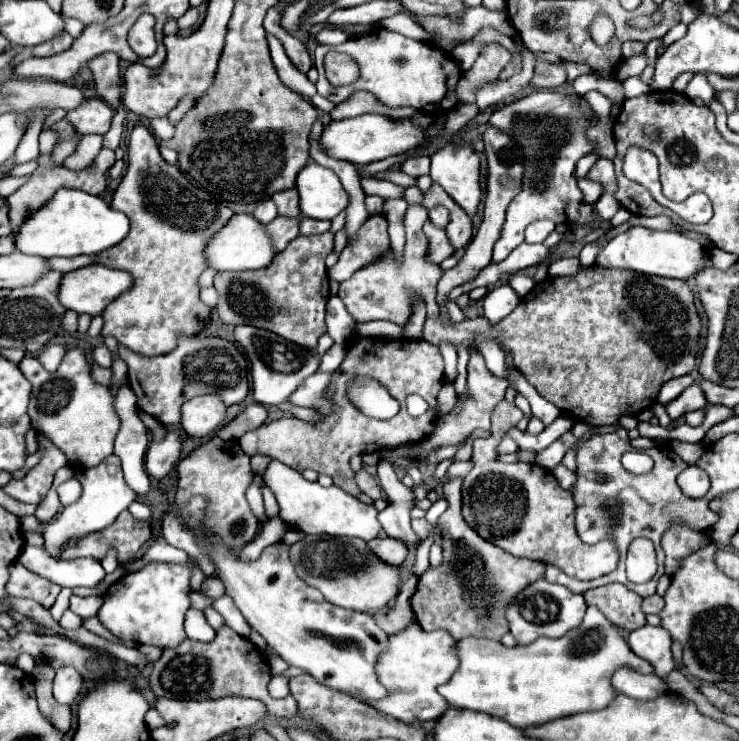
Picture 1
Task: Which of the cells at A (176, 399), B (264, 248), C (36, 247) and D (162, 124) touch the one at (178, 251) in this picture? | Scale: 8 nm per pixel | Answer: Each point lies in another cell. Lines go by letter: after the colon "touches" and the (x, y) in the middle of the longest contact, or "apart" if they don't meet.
A: touches (158, 354)
B: touches (212, 237)
C: touches (125, 235)
D: touches (154, 134)

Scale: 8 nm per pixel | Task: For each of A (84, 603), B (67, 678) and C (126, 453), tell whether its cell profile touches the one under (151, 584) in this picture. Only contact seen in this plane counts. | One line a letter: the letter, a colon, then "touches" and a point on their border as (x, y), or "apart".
A: touches (100, 606)
B: apart
C: apart

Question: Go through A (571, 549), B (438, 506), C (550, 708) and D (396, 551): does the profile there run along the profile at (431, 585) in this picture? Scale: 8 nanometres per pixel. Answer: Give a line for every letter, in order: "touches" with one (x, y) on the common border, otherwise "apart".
A: touches (485, 538)
B: touches (444, 510)
C: touches (479, 637)
D: apart

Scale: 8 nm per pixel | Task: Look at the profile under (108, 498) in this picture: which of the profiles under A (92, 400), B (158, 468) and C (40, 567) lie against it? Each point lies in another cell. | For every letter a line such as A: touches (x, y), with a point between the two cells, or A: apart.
A: touches (94, 466)
B: apart
C: touches (49, 554)

